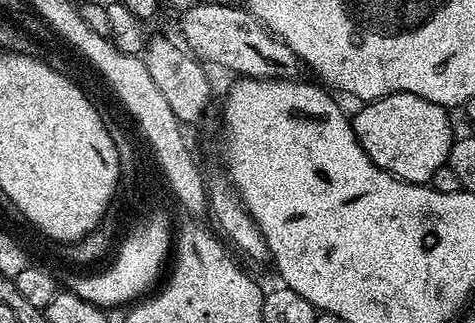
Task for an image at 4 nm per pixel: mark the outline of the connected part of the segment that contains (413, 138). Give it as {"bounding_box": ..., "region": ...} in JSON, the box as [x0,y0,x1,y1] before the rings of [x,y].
{"bounding_box":[353,93,456,184],"region":[[[392,93],[388,97],[369,100],[358,112],[353,112],[354,132],[368,157],[380,169],[392,173],[398,179],[409,183],[429,184],[436,169],[447,166],[450,158],[450,147],[456,138],[456,132],[450,128],[451,112],[432,101],[424,101],[424,97],[416,97],[416,93]]]}

